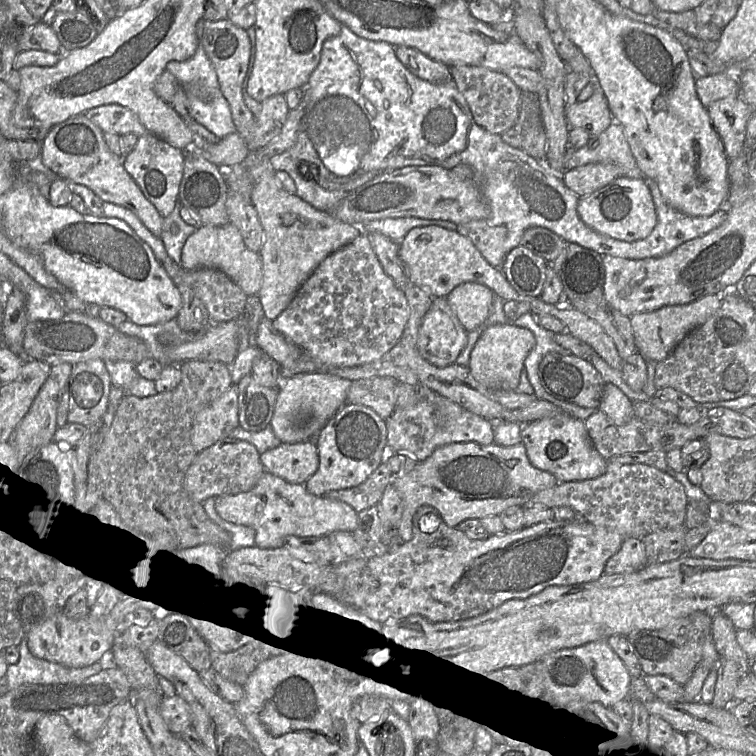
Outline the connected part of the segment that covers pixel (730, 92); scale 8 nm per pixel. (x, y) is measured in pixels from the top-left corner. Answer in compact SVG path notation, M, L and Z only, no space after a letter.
M728 72L696 78L695 88L702 104L707 107L717 100L739 95L737 78L738 75Z

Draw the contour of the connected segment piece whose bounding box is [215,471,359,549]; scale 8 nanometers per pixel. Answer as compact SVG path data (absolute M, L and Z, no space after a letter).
M268 471L251 490L216 498L215 509L223 520L252 528L255 531L255 546L262 549L280 548L290 538L319 537L340 531L353 533L359 524L359 513L347 503L333 500L327 495L315 496L307 491L305 485L290 483Z

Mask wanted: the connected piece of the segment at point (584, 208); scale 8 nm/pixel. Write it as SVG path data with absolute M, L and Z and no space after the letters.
M621 176L594 192L580 197L577 212L591 229L622 241L636 241L647 237L657 223L655 205L644 177Z

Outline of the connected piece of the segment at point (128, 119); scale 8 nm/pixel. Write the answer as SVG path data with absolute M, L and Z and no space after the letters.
M106 104L88 110L84 115L97 125L103 133L119 136L135 134L140 137L147 132L137 116L128 108L118 104Z

